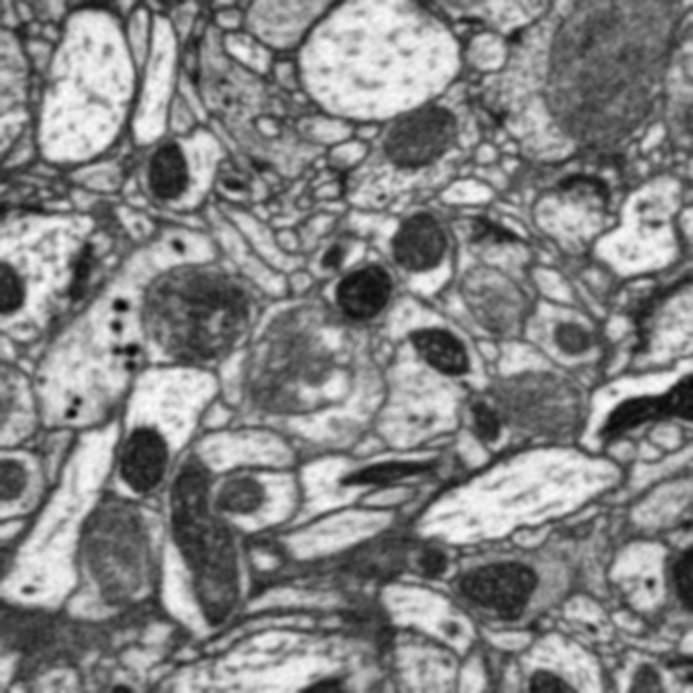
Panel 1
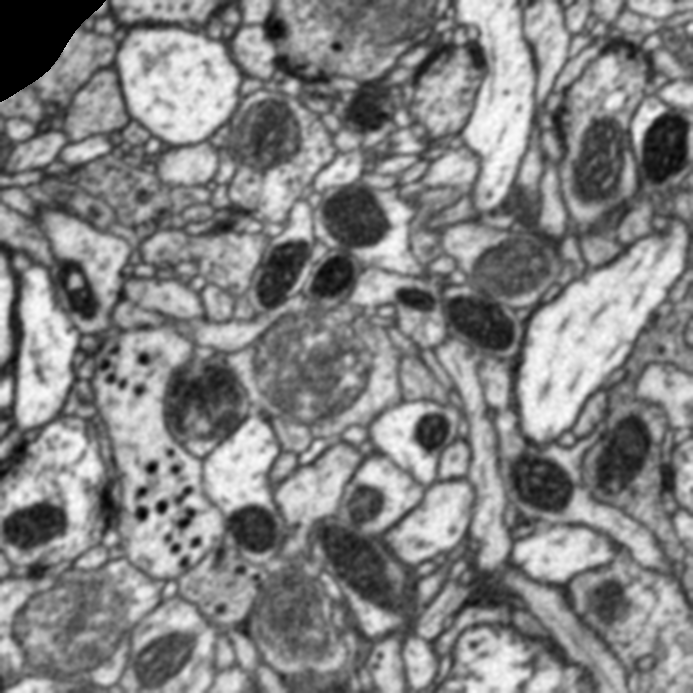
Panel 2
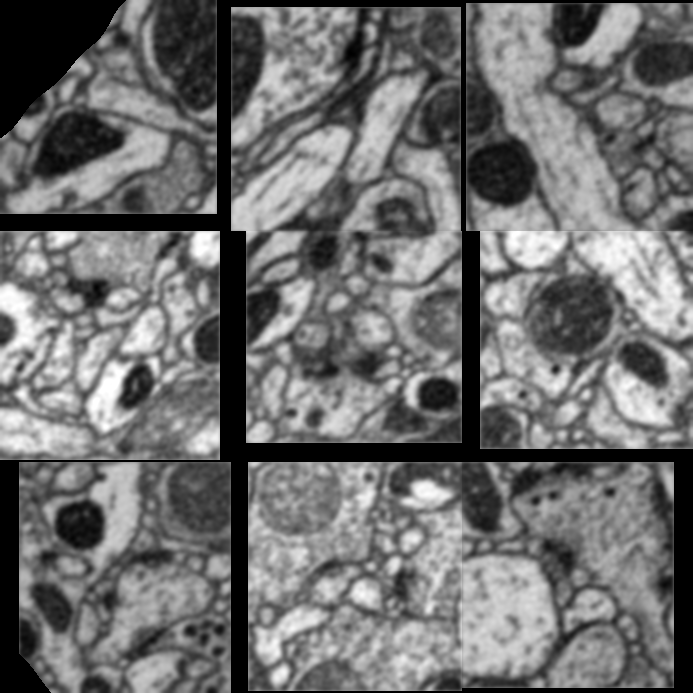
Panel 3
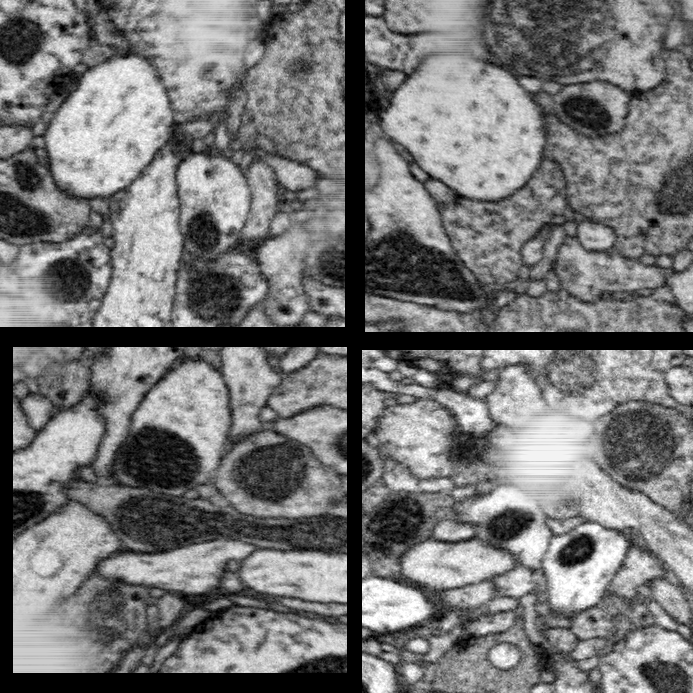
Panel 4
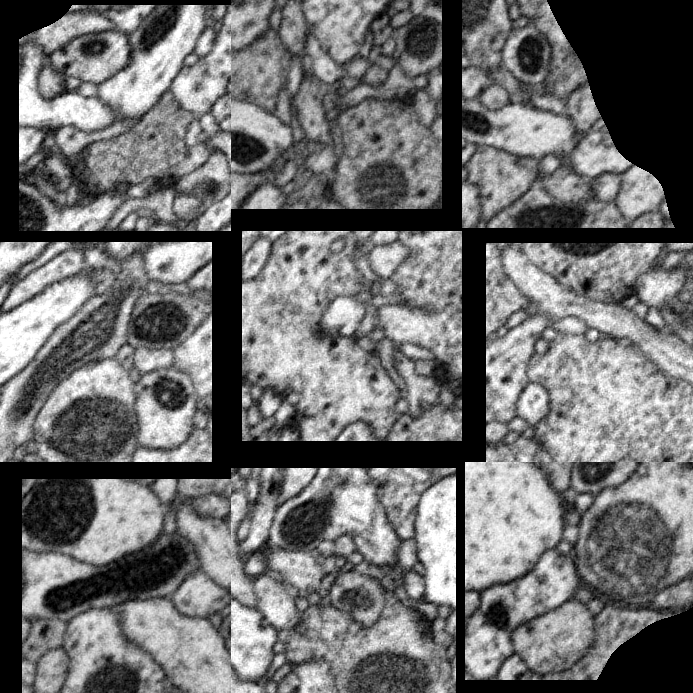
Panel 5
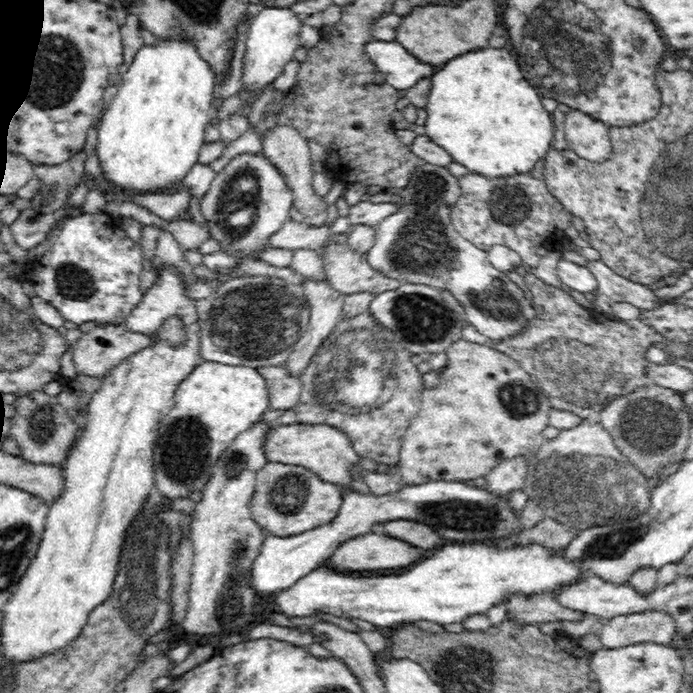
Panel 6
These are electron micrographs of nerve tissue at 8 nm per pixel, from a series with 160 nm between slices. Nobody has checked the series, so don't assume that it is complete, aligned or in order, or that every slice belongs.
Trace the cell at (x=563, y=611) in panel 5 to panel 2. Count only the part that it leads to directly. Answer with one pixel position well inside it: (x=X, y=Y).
(x=98, y=108)

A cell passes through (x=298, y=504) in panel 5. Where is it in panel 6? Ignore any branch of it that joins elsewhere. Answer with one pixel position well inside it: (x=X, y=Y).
(x=418, y=244)

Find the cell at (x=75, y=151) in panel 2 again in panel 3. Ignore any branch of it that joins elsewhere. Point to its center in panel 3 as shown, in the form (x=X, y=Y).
(x=590, y=604)

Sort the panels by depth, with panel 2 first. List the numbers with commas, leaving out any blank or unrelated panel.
2, 1, 6, 3, 4, 5

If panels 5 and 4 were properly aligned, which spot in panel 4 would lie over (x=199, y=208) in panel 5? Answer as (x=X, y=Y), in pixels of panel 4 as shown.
(x=474, y=606)

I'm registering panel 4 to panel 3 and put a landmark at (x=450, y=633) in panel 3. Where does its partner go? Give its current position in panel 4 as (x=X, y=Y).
(x=544, y=159)

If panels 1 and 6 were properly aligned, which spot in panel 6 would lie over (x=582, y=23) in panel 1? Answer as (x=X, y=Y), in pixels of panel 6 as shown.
(x=684, y=143)

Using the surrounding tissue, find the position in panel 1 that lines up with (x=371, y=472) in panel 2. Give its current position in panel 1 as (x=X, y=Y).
(x=266, y=477)

